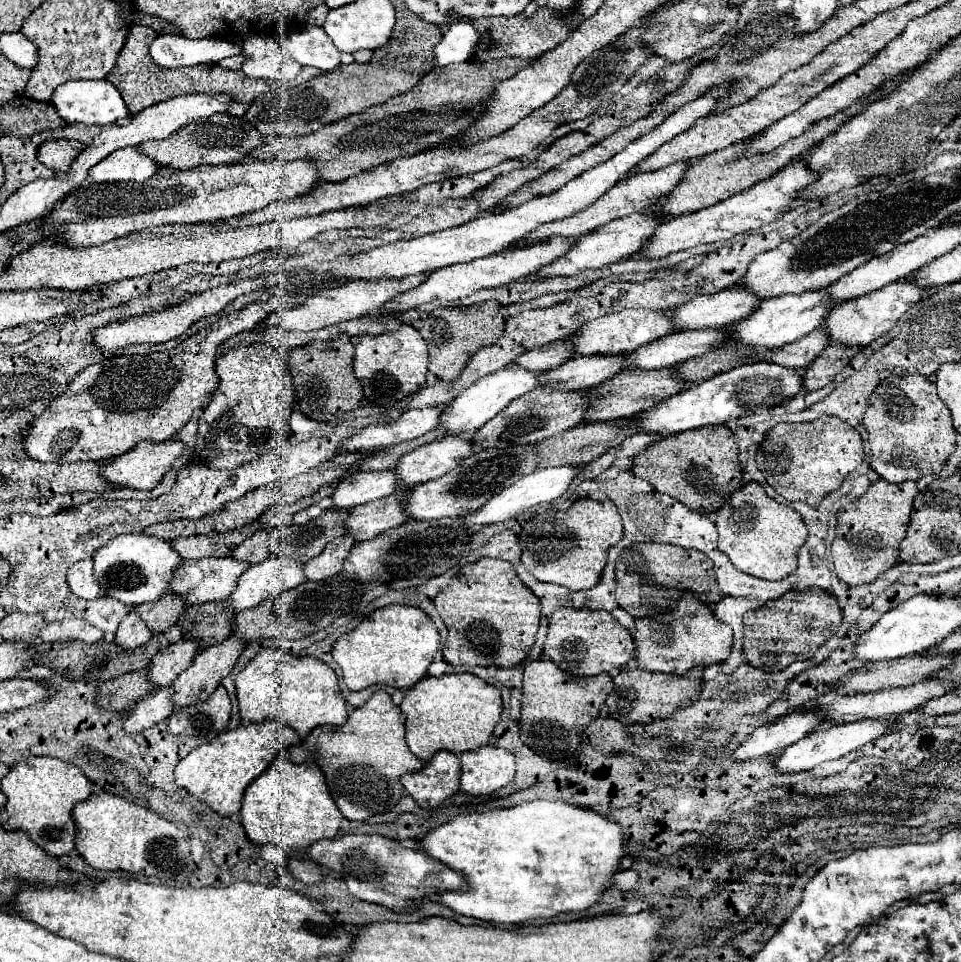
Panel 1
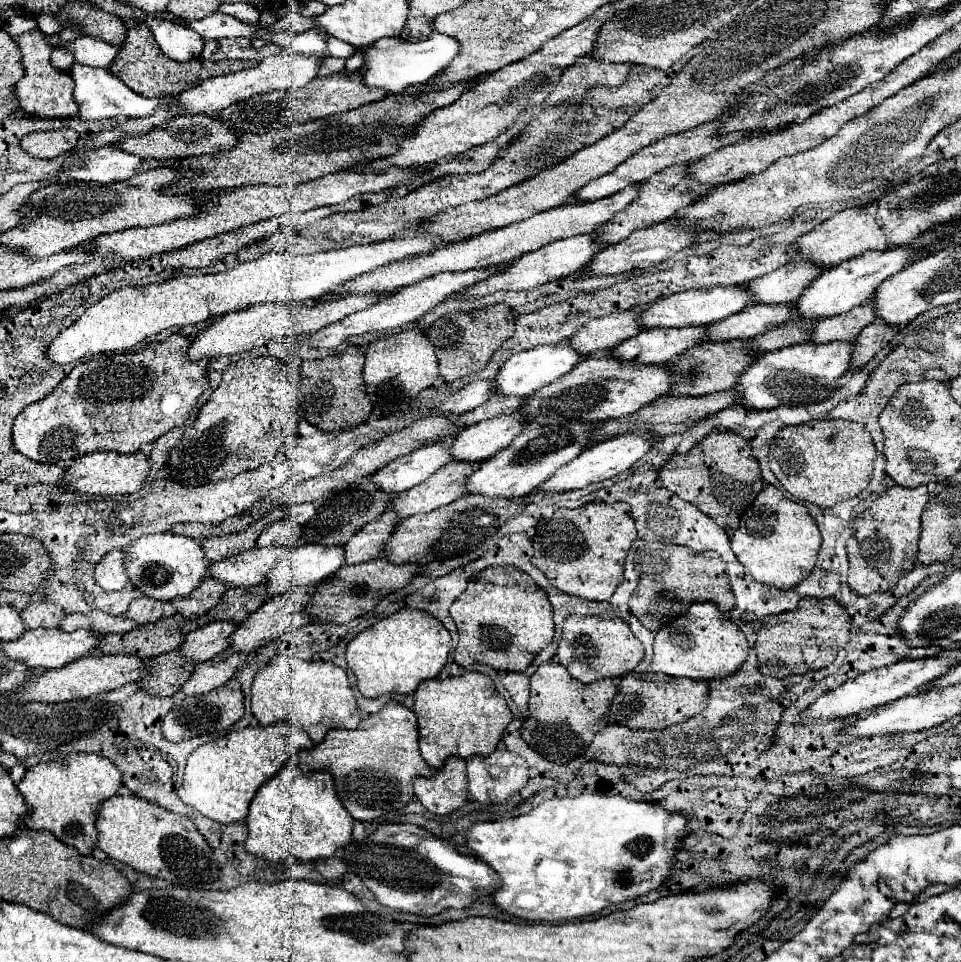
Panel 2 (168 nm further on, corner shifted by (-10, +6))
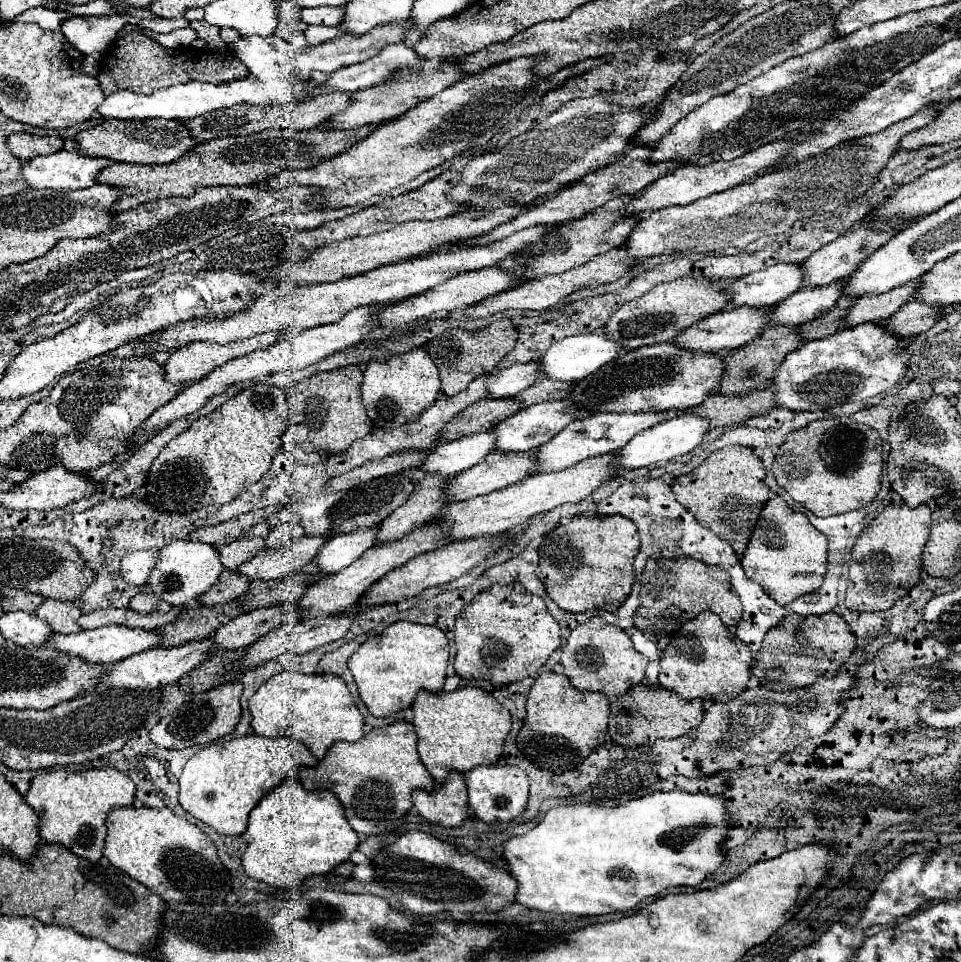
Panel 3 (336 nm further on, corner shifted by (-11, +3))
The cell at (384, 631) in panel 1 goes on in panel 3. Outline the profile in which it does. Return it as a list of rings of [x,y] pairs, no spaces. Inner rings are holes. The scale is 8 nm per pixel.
[[[396,621],[384,629],[382,635],[364,641],[348,659],[348,669],[358,685],[360,699],[376,717],[386,717],[394,711],[412,705],[420,689],[442,691],[448,665],[448,639],[432,625],[416,625],[410,621]]]

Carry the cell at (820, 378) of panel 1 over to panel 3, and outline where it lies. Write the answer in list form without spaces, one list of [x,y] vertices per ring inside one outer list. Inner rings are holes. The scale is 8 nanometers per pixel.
[[[910,301],[904,307],[900,307],[884,327],[888,327],[890,335],[894,335],[896,339],[906,341],[930,329],[938,321],[938,317],[940,317],[940,309],[924,307],[918,301]]]

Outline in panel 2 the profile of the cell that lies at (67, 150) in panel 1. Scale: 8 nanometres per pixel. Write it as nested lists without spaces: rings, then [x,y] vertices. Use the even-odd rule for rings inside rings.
[[[61,128],[61,130],[27,134],[19,144],[27,154],[35,158],[57,158],[71,152],[71,148],[77,146],[77,140],[79,134],[75,130]]]

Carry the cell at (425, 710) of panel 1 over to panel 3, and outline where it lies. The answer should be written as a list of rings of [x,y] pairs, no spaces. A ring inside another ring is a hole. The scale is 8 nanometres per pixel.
[[[460,687],[456,691],[418,691],[414,701],[414,729],[418,733],[418,755],[436,783],[444,783],[452,769],[470,771],[476,765],[496,763],[502,757],[504,739],[512,717],[490,693],[480,687]]]

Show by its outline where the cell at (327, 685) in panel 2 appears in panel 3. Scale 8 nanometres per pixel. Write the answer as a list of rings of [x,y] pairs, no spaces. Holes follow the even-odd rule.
[[[292,669],[272,675],[250,699],[252,729],[264,737],[294,737],[322,759],[336,741],[358,741],[364,735],[364,719],[342,677],[304,675]]]

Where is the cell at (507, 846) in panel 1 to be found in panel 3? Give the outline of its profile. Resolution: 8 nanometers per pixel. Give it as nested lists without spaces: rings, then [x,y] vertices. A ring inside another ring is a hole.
[[[684,791],[652,793],[620,807],[592,803],[558,805],[526,835],[514,835],[502,843],[502,861],[518,881],[516,903],[558,915],[596,917],[634,909],[644,897],[654,897],[668,887],[698,885],[722,863],[720,845],[730,829],[726,809],[718,797],[690,795]]]

